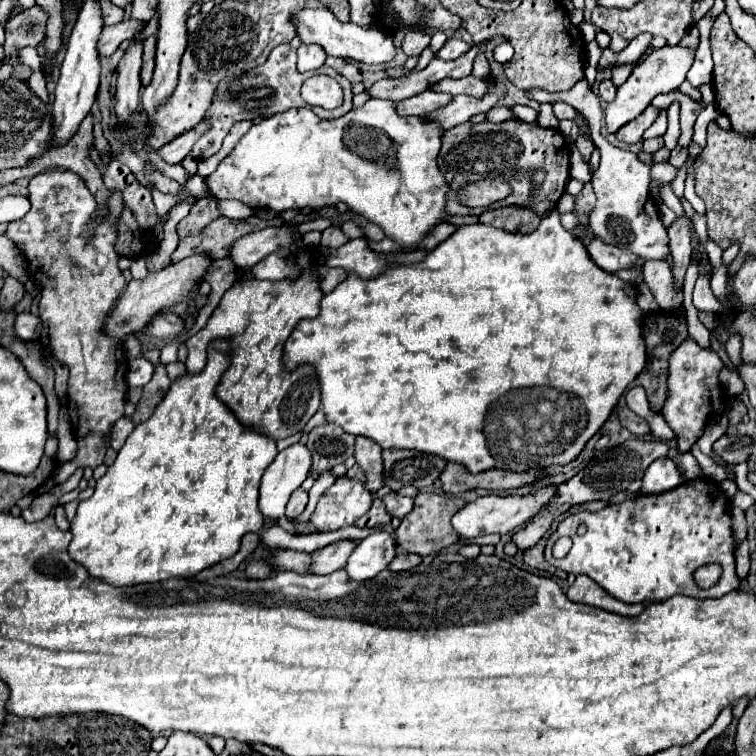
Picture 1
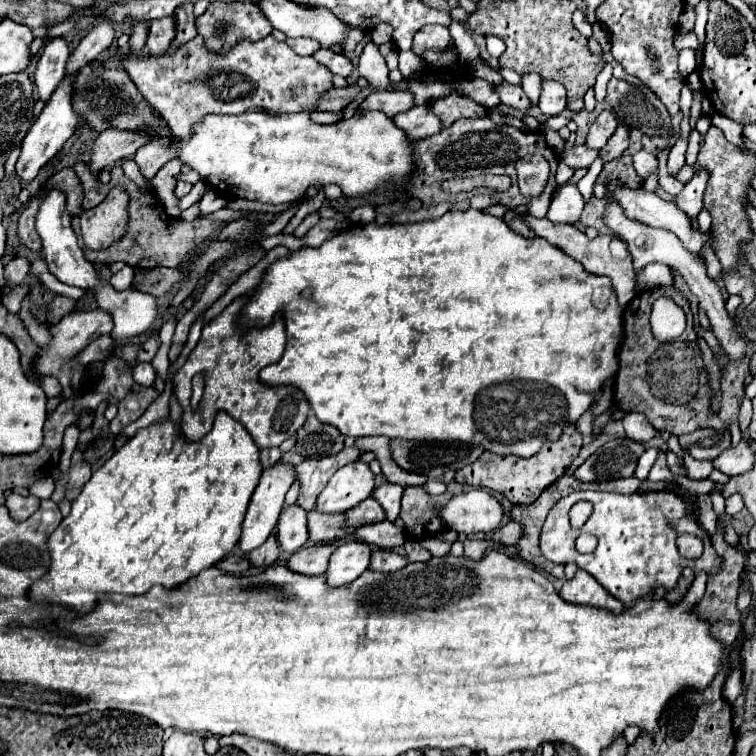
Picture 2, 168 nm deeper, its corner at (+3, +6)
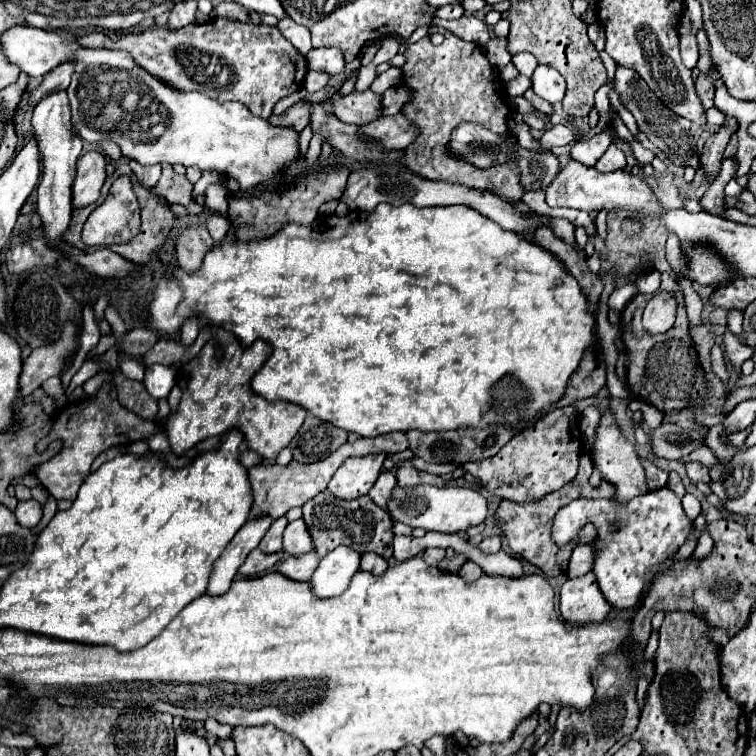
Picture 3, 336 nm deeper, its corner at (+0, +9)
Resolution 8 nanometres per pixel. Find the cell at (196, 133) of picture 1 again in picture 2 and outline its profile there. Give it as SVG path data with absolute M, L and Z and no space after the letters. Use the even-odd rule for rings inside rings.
M154 140L154 142L148 142L146 146L138 148L138 152L134 154L134 162L138 164L140 168L140 174L146 178L146 180L152 180L156 176L156 172L168 162L174 158L174 150L168 146L168 142L164 140Z

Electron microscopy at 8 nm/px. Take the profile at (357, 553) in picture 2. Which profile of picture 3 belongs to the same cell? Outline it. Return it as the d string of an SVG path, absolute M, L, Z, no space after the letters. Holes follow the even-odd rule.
M337 547L335 551L327 553L315 575L311 577L313 593L317 597L337 597L347 591L353 575L359 571L361 555L351 547Z

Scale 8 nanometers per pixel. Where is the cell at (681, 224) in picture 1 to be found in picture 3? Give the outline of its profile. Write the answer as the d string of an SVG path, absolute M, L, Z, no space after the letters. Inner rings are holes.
M727 117L725 125L719 129L717 135L711 135L699 155L699 163L701 163L701 169L705 173L705 179L711 179L717 175L719 167L721 167L721 159L723 159L723 151L727 147L727 141L729 137L735 133L735 119Z

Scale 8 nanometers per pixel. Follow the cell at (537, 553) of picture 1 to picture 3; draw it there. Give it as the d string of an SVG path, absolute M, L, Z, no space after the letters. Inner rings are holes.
M583 453L581 455L581 467L579 467L579 473L575 475L573 481L565 483L561 489L545 495L543 499L539 499L537 503L529 503L529 505L519 505L515 501L507 501L503 499L497 513L495 513L495 519L497 519L497 525L503 529L503 535L507 537L509 541L509 547L515 555L527 559L531 565L539 567L547 577L557 577L561 573L567 571L567 565L569 565L569 557L571 557L571 551L577 547L577 545L583 545L583 543L591 543L595 539L595 527L593 525L585 525L579 539L569 543L567 547L557 547L555 543L551 543L551 519L555 515L555 511L563 505L567 505L569 501L573 501L575 497L613 497L613 485L607 483L607 481L601 481L601 485L595 489L591 483L589 483L589 477L591 477L591 461L589 461L589 455Z

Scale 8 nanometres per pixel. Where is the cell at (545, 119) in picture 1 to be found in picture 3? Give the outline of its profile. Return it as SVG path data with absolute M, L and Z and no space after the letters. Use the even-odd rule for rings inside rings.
M519 53L513 57L513 65L519 69L521 75L525 77L531 77L535 67L537 67L537 59L531 55L531 53Z

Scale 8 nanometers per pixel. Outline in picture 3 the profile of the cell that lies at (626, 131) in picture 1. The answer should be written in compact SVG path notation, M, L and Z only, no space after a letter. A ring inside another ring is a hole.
M609 145L605 155L601 155L601 159L595 163L595 169L601 171L601 173L625 169L625 155L623 155L623 151L617 149L617 145Z

